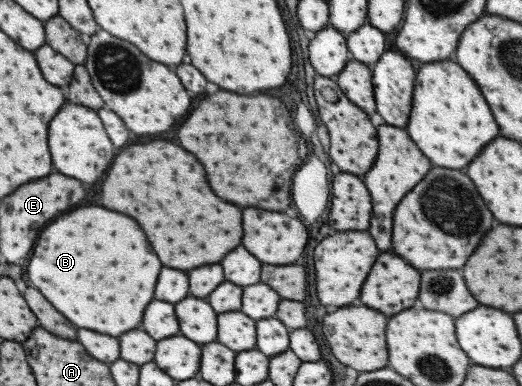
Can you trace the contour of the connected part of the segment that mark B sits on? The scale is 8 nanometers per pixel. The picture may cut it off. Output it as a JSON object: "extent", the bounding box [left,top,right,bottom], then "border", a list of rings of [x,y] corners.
{"extent":[27,206,161,336],"border":[[[83,206],[53,220],[45,230],[41,230],[27,264],[29,286],[39,290],[59,314],[63,314],[77,328],[109,336],[119,336],[141,322],[143,310],[153,298],[153,288],[161,268],[139,226],[129,216],[101,206]]]}

